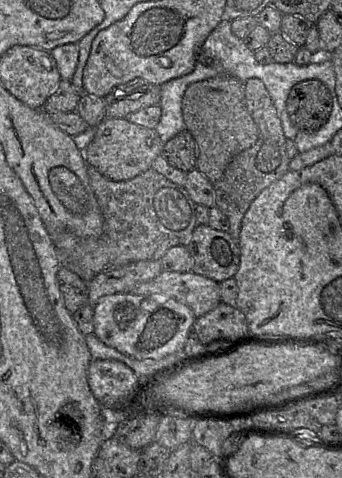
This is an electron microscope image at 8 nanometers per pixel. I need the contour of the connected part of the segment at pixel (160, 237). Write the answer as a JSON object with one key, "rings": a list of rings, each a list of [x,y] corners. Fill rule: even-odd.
{"rings":[[[88,166],[89,184],[103,216],[103,232],[98,237],[80,238],[73,232],[52,236],[59,252],[61,266],[67,267],[83,281],[89,283],[99,273],[143,260],[160,260],[174,246],[186,246],[196,226],[195,203],[184,187],[176,185],[153,169],[125,181],[113,181],[95,168]]]}

